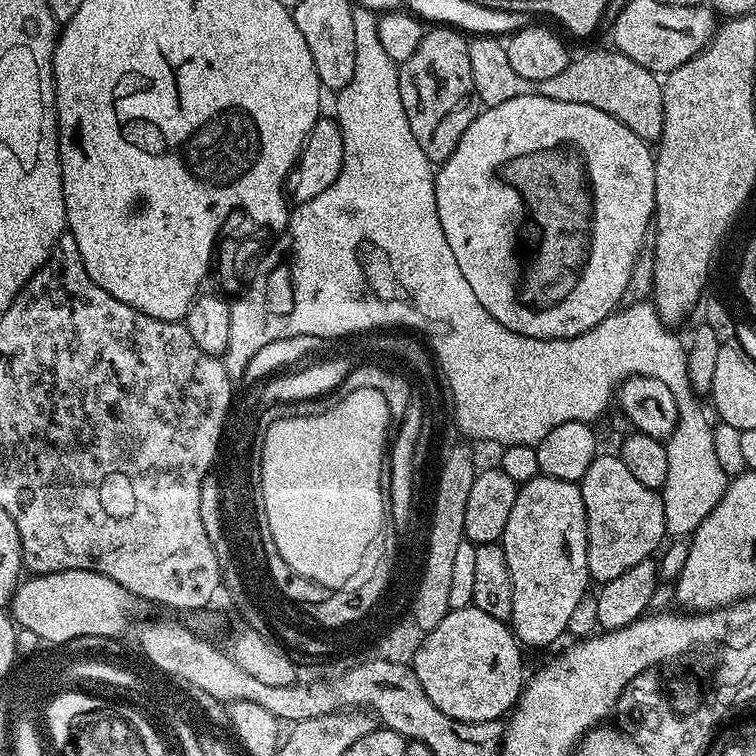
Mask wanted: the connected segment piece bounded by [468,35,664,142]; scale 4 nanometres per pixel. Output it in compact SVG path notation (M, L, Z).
M473 35L469 39L468 49L470 74L474 74L474 90L484 108L493 108L502 102L510 102L510 98L536 93L558 102L582 102L586 106L594 106L594 110L610 114L610 118L618 118L618 122L634 130L638 138L649 142L659 141L664 121L664 89L657 73L646 66L638 66L634 58L626 58L626 54L617 52L615 47L607 47L584 52L580 60L569 59L566 70L562 70L562 74L554 74L554 78L531 80L522 78L522 74L517 74L514 66L510 66L510 58L506 58L506 47L497 37Z

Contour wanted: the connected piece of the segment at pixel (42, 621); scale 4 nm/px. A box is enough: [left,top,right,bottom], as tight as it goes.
[11,568,132,646]

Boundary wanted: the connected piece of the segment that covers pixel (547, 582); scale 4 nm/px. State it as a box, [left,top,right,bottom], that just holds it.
[502,474,590,648]

